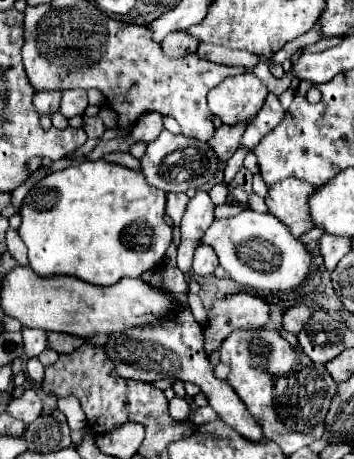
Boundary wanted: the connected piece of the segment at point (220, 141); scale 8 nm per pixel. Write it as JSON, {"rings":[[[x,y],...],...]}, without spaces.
{"rings":[[[241,122],[241,124],[223,124],[223,126],[215,132],[213,140],[209,140],[211,148],[215,148],[217,158],[219,158],[221,162],[227,162],[227,160],[233,156],[235,148],[241,144],[241,136],[243,136],[245,128],[247,128],[247,122]]]}

